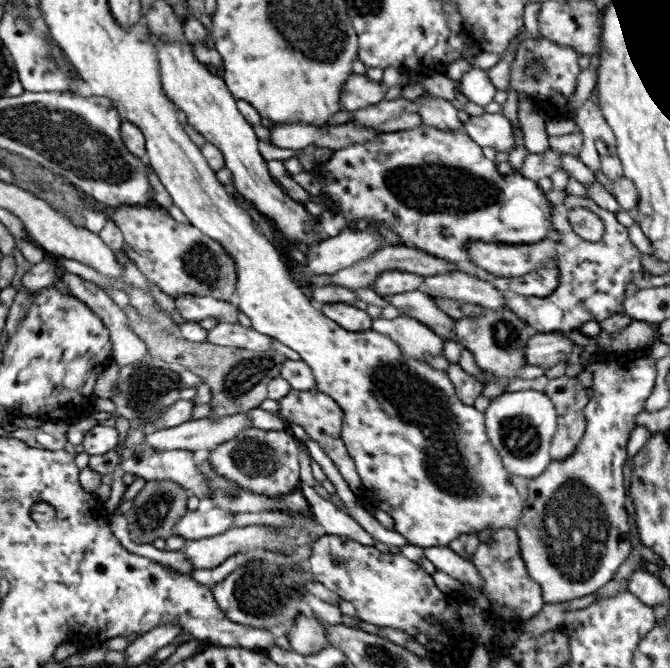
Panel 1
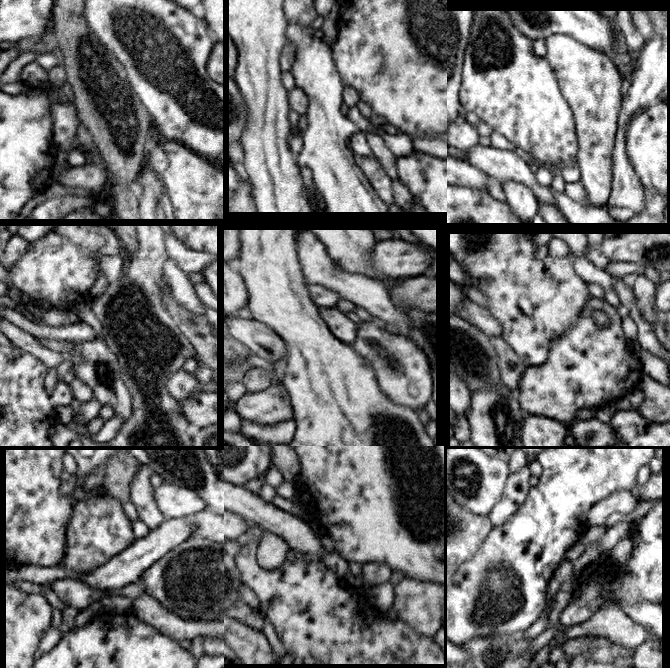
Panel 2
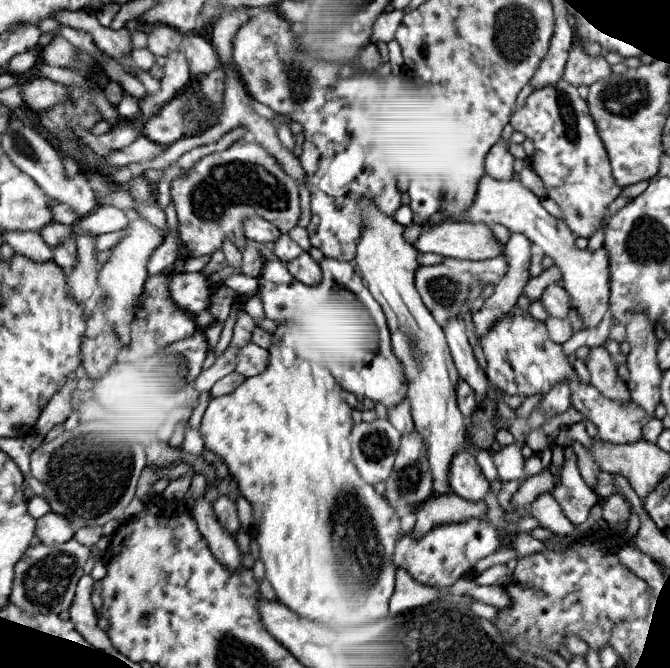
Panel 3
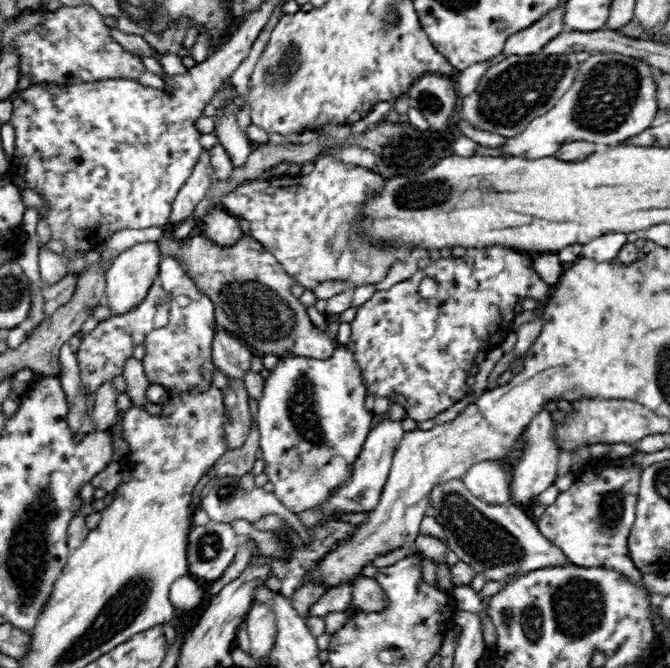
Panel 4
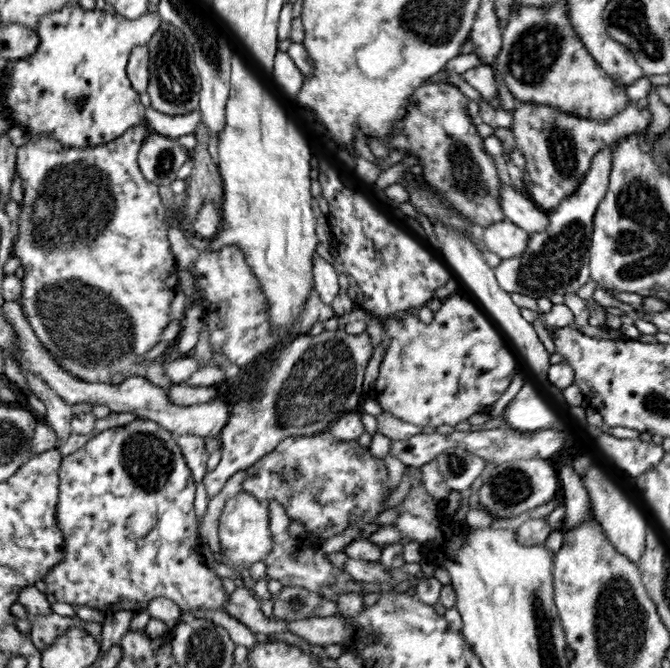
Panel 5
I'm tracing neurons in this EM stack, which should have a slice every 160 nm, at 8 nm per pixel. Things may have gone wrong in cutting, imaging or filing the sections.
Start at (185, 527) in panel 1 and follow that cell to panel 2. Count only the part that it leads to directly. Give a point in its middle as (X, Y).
(172, 502)

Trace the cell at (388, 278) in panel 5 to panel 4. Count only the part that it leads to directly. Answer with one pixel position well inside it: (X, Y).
(401, 343)

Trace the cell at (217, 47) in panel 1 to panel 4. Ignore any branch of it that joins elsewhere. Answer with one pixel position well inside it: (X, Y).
(655, 332)

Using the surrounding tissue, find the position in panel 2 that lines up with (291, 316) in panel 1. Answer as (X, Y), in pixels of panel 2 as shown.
(290, 306)

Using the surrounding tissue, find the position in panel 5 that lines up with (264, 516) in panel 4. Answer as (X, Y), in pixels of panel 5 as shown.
(505, 423)

